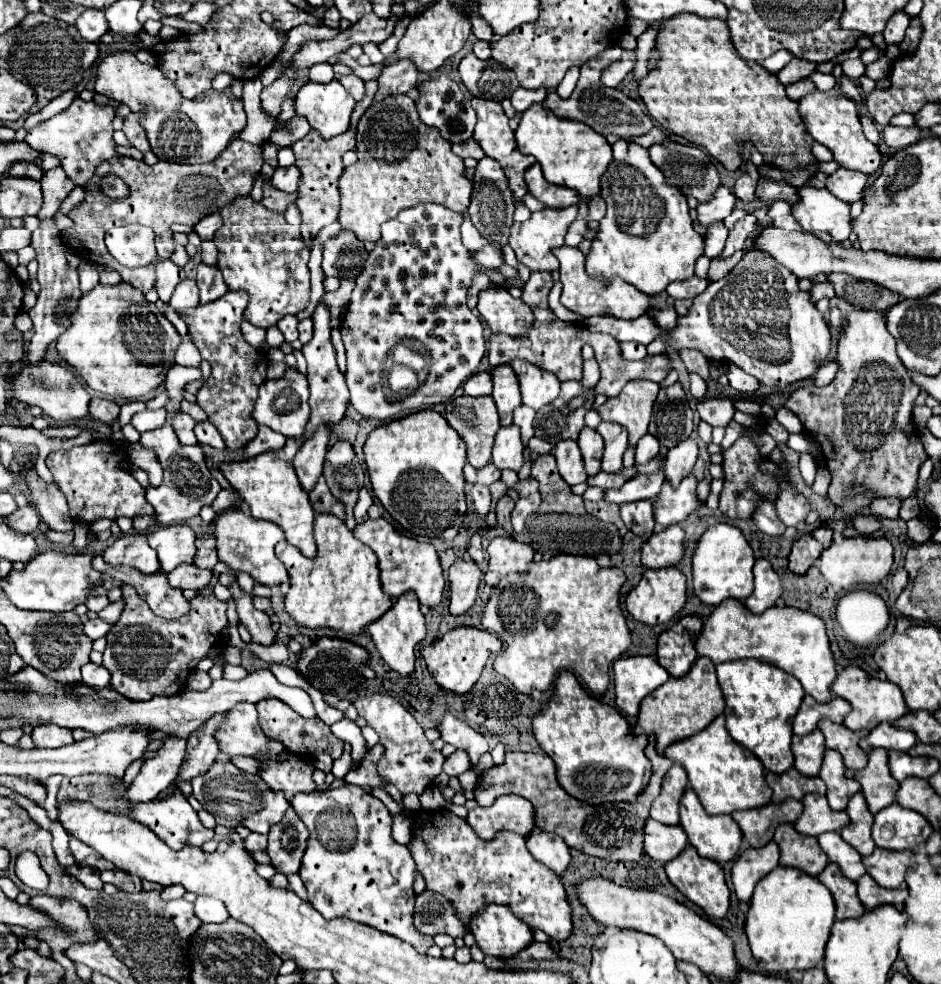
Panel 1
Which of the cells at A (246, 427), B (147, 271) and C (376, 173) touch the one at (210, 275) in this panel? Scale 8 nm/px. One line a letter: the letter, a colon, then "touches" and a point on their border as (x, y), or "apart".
A: touches (215, 299)
B: apart
C: apart

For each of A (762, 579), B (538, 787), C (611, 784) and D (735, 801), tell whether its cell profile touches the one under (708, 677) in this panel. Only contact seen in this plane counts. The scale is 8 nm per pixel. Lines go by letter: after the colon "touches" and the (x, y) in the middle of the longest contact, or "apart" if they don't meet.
A: apart
B: touches (655, 744)
C: touches (638, 734)
D: touches (694, 734)

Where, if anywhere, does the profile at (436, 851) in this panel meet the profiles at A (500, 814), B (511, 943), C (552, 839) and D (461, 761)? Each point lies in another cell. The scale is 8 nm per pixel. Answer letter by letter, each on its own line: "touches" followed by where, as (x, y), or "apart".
A: touches (495, 835)
B: touches (503, 906)
C: touches (537, 859)
D: apart

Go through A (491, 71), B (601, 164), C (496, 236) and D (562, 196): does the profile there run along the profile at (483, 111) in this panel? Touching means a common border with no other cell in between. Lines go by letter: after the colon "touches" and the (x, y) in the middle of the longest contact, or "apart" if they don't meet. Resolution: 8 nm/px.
A: touches (487, 99)
B: touches (522, 151)
C: touches (504, 175)
D: touches (524, 178)

